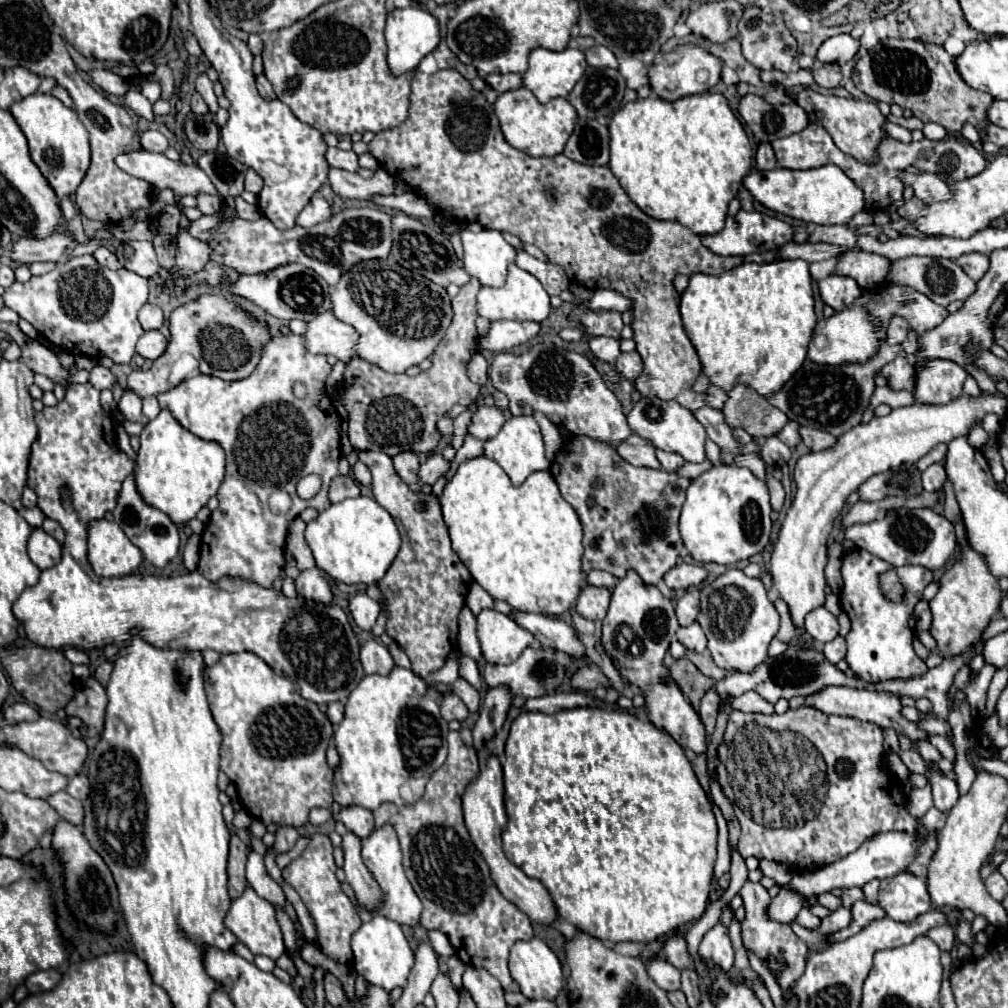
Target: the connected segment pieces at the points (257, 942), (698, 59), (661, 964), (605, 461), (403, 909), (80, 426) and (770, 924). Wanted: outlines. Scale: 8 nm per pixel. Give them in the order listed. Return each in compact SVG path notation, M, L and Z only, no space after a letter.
M246 888L242 898L236 898L232 900L232 906L224 918L224 924L228 930L232 930L236 934L236 938L240 942L244 942L252 954L262 954L262 956L268 956L272 960L278 960L282 954L284 954L284 940L282 940L282 932L280 932L280 926L276 922L276 916L274 916L274 906L260 898L252 888Z
M680 46L678 50L666 54L664 62L650 66L648 84L658 98L674 102L674 100L690 96L690 94L702 94L702 92L710 90L712 86L716 86L720 80L720 68L722 68L720 60L714 58L712 54L708 54L706 50L702 50L698 46Z
M652 958L646 964L650 978L654 978L654 982L664 988L666 992L674 992L680 990L680 972L670 966L664 958Z
M582 436L560 448L550 472L562 498L576 510L584 526L582 570L586 574L600 568L624 578L628 570L634 570L646 584L656 586L678 562L682 550L678 518L690 480L664 470L636 468L622 460L612 446Z
M384 826L372 832L370 838L362 840L362 858L366 868L370 870L370 874L374 876L374 880L378 882L378 886L384 892L384 900L380 902L380 906L376 906L372 910L372 914L376 916L386 916L394 922L398 922L400 926L418 926L420 924L420 914L422 914L422 902L420 898L414 894L414 888L410 886L404 868L402 868L402 852L400 852L400 844L398 838L394 834L392 826Z
M88 382L86 384L72 384L68 386L66 390L66 396L56 404L56 406L44 406L44 410L36 412L34 416L36 420L36 426L38 426L38 436L32 444L32 456L30 456L30 468L28 468L28 488L32 488L38 496L38 508L44 512L46 518L50 520L56 520L64 532L66 532L66 542L64 542L64 548L62 548L62 560L60 564L56 564L54 568L48 568L42 572L40 580L36 586L30 586L22 592L22 596L16 600L14 604L14 616L24 624L26 628L26 638L36 644L36 646L44 646L44 648L54 648L54 650L66 650L66 648L76 648L76 650L92 650L92 648L104 648L106 644L126 644L134 638L134 634L142 636L144 642L156 646L156 648L174 648L174 650L216 650L218 654L238 654L238 652L254 652L258 654L260 658L264 658L278 674L284 674L288 676L296 688L300 690L300 696L310 700L310 702L316 702L316 704L330 704L330 702L346 702L350 692L360 684L360 680L364 678L364 670L362 670L362 662L360 662L360 642L352 630L352 624L346 616L346 612L338 606L338 604L322 604L322 602L316 602L316 600L308 600L308 598L302 598L302 596L294 596L294 598L288 598L284 592L280 590L270 590L270 588L262 588L258 586L256 582L250 582L250 580L244 580L244 578L238 578L238 576L222 576L218 582L210 582L206 580L202 574L198 572L188 572L184 576L170 576L170 578L162 578L162 576L142 576L140 572L136 574L130 574L130 576L122 576L122 578L100 578L94 574L90 562L88 562L88 526L94 522L94 520L100 520L104 518L106 512L112 512L116 502L118 502L118 494L120 494L120 488L122 488L122 482L126 480L126 476L132 474L134 470L134 460L124 454L118 444L116 444L116 438L114 438L114 420L108 412L104 412L104 408L100 406L100 392L90 386Z
M746 882L740 890L740 896L742 896L744 908L746 908L746 918L740 924L742 926L742 944L744 944L746 952L754 952L762 962L766 962L768 958L774 958L776 962L784 964L784 968L776 972L776 980L782 990L788 990L804 974L806 958L810 954L808 946L792 932L792 928L788 924L776 922L768 916L768 906L770 906L772 898L766 888L762 888L760 884Z

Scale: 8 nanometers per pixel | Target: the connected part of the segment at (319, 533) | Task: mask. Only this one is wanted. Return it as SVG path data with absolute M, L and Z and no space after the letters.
M358 496L330 504L306 528L316 566L342 584L376 584L384 578L400 550L400 534L392 516L372 498Z

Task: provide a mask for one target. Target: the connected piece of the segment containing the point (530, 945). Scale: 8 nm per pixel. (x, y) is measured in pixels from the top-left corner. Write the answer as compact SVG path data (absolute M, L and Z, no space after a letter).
M540 938L518 940L510 950L510 974L526 998L556 1000L564 986L558 956Z

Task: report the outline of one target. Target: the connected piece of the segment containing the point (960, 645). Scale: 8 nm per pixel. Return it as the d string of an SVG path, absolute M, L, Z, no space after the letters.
M970 546L962 548L962 558L940 578L940 590L930 600L932 626L930 634L938 644L938 654L942 658L954 658L966 654L976 642L982 640L984 630L992 622L992 616L1000 608L1000 588L996 578L986 570L980 554L974 554Z

